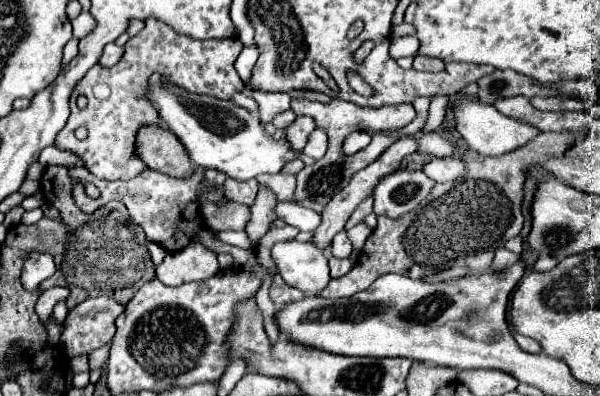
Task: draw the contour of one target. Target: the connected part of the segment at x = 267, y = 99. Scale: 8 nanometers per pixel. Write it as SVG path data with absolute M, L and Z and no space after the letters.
M254 91L252 97L258 103L258 117L260 117L262 125L270 123L276 115L280 115L280 113L290 109L290 95L288 93L262 93L262 91Z

